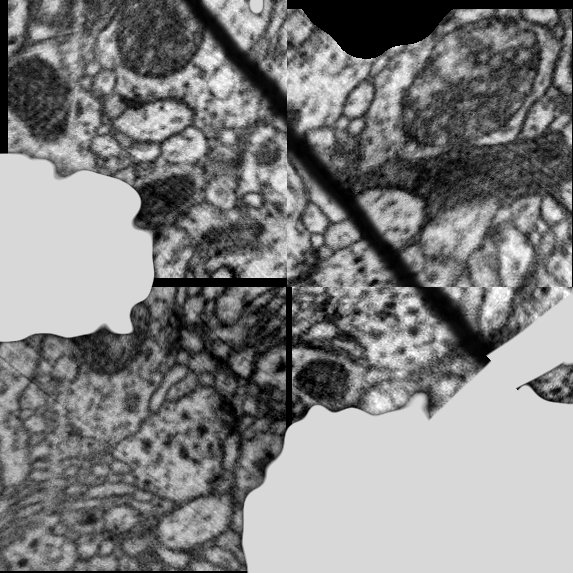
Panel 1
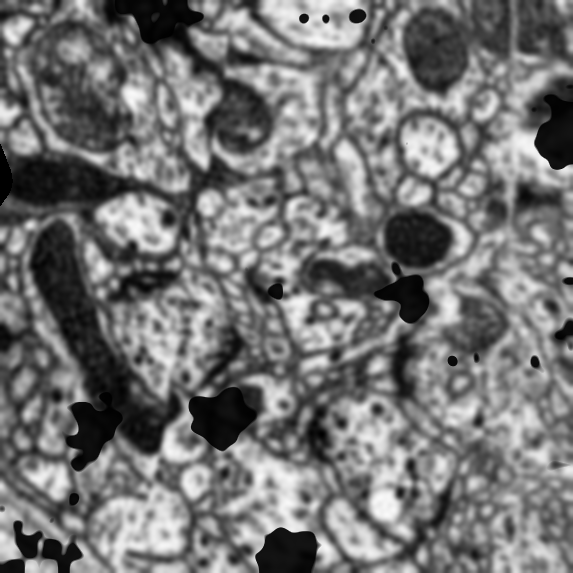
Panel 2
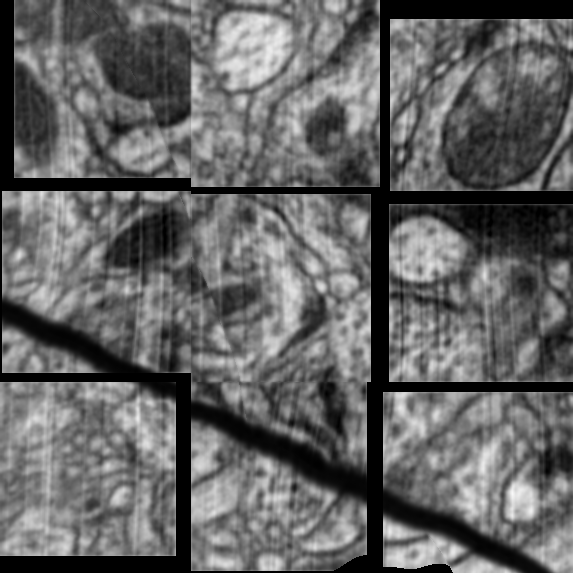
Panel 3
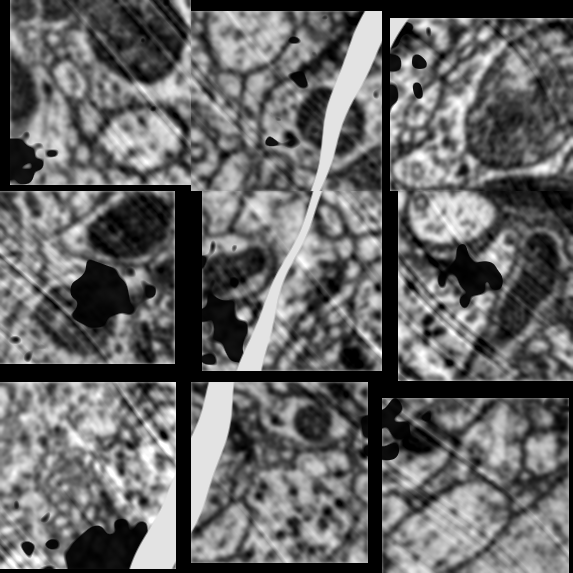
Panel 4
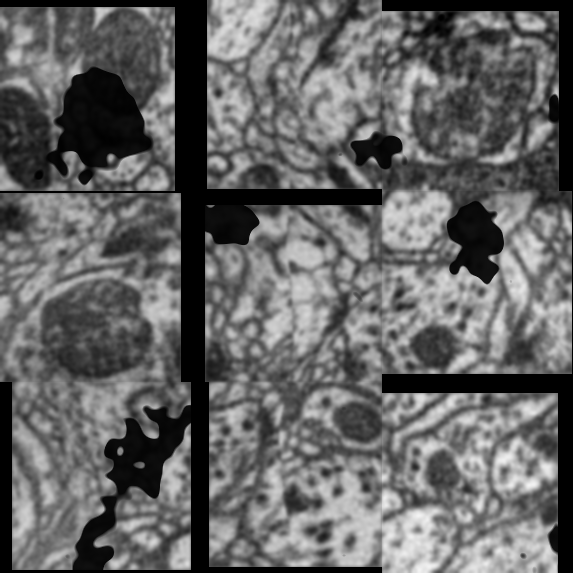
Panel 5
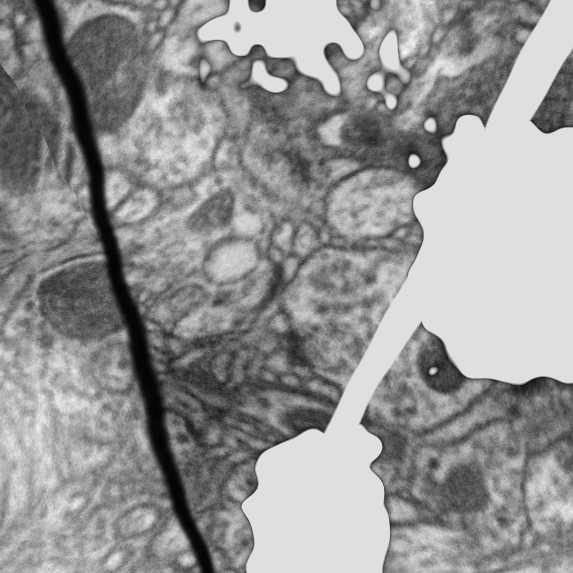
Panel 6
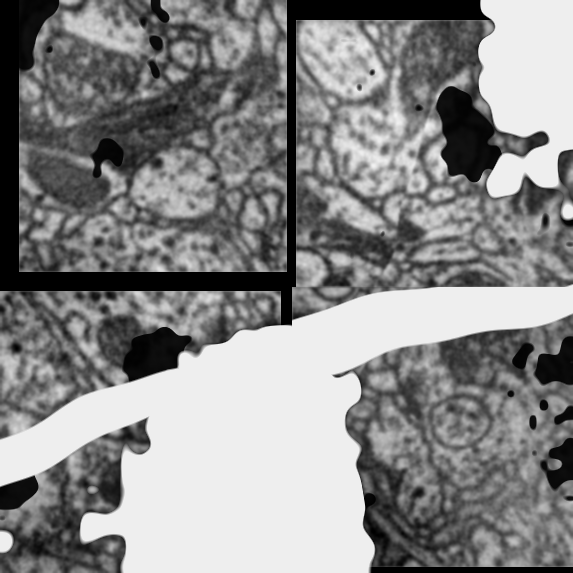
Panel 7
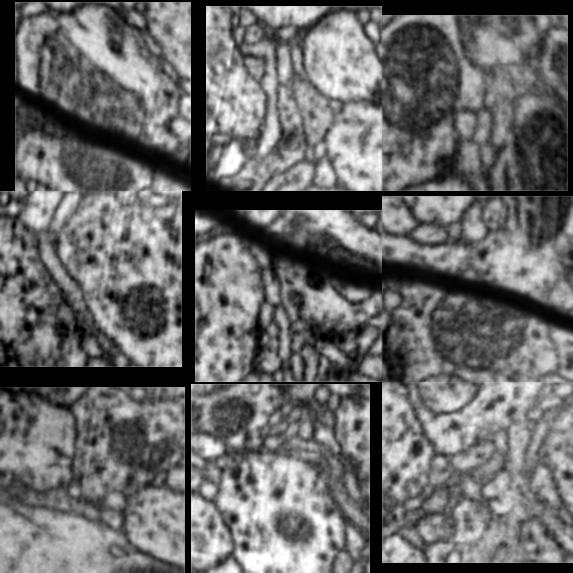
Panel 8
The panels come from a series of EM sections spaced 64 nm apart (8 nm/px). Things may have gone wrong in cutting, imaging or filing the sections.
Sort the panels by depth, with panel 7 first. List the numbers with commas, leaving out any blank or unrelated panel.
7, 8, 6, 5, 1, 3, 4, 2

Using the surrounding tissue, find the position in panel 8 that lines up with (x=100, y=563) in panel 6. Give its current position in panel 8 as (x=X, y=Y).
(x=465, y=556)

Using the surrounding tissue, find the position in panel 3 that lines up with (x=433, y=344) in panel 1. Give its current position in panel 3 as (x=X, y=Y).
(x=416, y=440)

